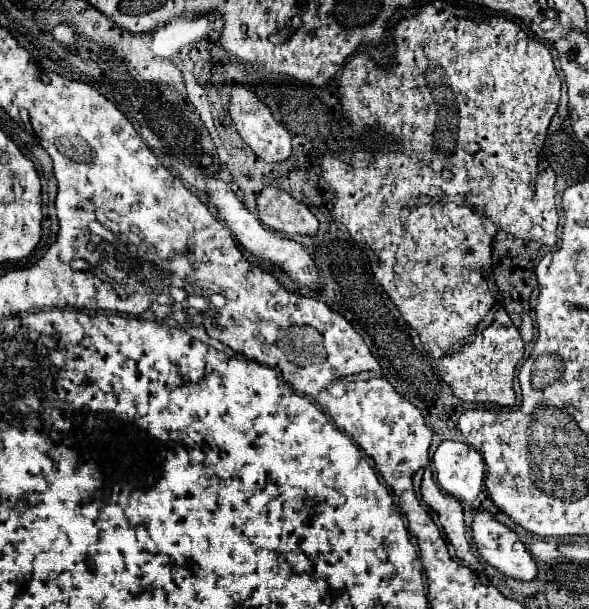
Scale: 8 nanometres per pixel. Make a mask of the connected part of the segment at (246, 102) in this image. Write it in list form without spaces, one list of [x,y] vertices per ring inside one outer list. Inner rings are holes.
[[[236,86],[232,88],[230,92],[230,106],[228,106],[228,112],[230,112],[230,118],[238,130],[238,134],[242,136],[242,140],[267,163],[278,162],[289,157],[292,151],[291,145],[291,133],[286,130],[280,122],[274,120],[272,112],[268,110],[268,106],[264,102],[258,100],[258,96],[248,90],[246,86]],[[264,152],[264,156],[262,156]]]

